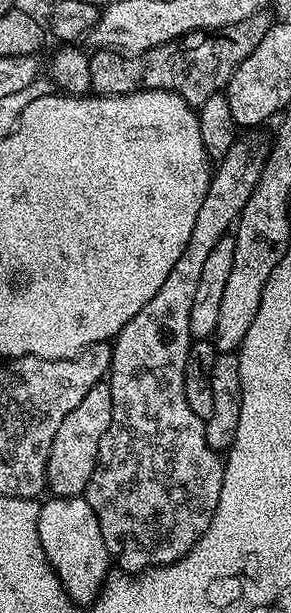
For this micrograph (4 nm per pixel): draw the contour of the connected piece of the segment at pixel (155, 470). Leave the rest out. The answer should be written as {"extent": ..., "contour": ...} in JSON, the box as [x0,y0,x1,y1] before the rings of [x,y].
{"extent":[84,142,264,574],"contour":[[[237,142],[232,145],[224,156],[217,161],[213,169],[208,194],[204,194],[204,202],[196,214],[196,226],[192,226],[192,235],[188,237],[188,246],[184,246],[184,254],[180,254],[176,266],[172,266],[168,278],[164,278],[164,283],[160,285],[160,290],[156,290],[156,295],[120,334],[115,336],[112,341],[114,353],[108,373],[108,383],[112,390],[112,422],[108,422],[108,430],[104,430],[104,438],[100,438],[100,454],[96,458],[96,470],[92,470],[92,478],[88,482],[84,493],[88,506],[96,510],[96,518],[100,522],[100,534],[104,534],[104,546],[108,546],[110,559],[121,571],[131,574],[146,572],[149,568],[159,568],[165,564],[176,562],[184,558],[196,546],[196,542],[206,533],[208,526],[214,517],[216,502],[220,502],[220,486],[224,482],[224,460],[215,449],[208,446],[206,437],[206,422],[199,418],[194,410],[188,406],[188,400],[184,394],[184,370],[186,369],[186,355],[192,343],[190,335],[190,315],[192,314],[192,298],[196,295],[196,289],[200,282],[200,273],[204,267],[204,261],[208,259],[208,254],[220,242],[220,238],[227,235],[237,225],[238,216],[248,206],[248,198],[252,198],[252,190],[256,190],[256,182],[260,182],[260,170],[264,159],[263,149],[253,148],[250,144]]]}

